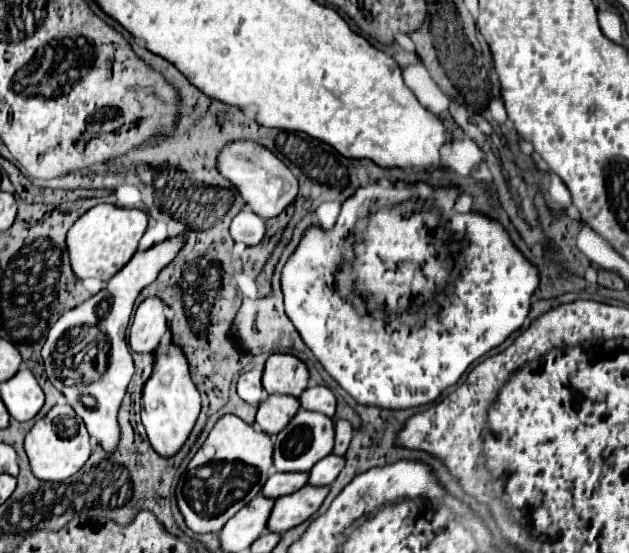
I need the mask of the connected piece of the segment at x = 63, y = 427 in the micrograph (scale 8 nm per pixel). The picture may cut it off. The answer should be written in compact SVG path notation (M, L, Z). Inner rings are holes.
M55 404L27 432L27 436L25 436L25 452L29 456L31 470L39 480L59 482L59 480L65 480L65 478L73 476L89 460L89 454L91 454L89 432L83 426L83 420L73 412L71 406Z

